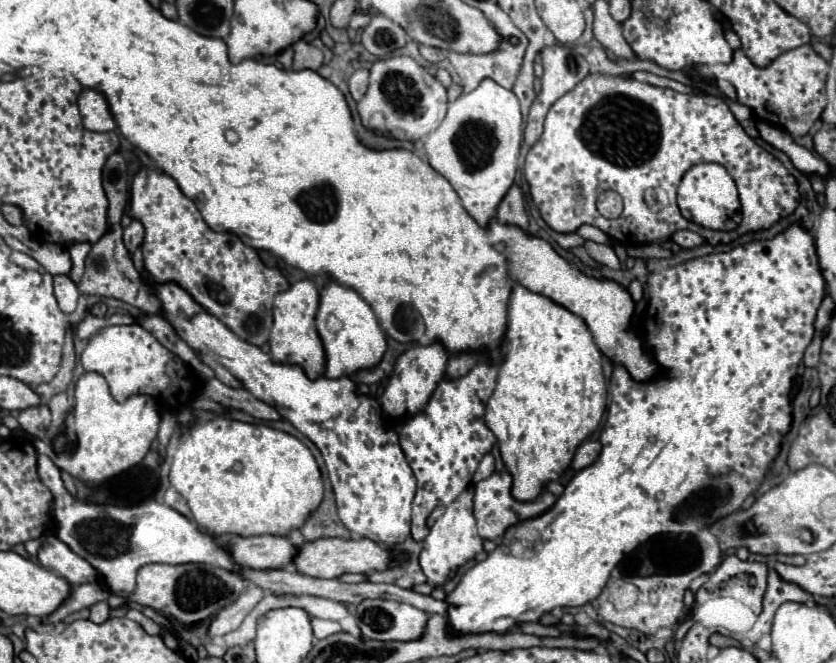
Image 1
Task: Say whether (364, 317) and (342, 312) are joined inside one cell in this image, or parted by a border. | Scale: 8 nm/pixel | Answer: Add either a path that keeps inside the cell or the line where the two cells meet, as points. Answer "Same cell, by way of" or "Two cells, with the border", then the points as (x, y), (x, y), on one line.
Same cell, by way of (357, 306)

